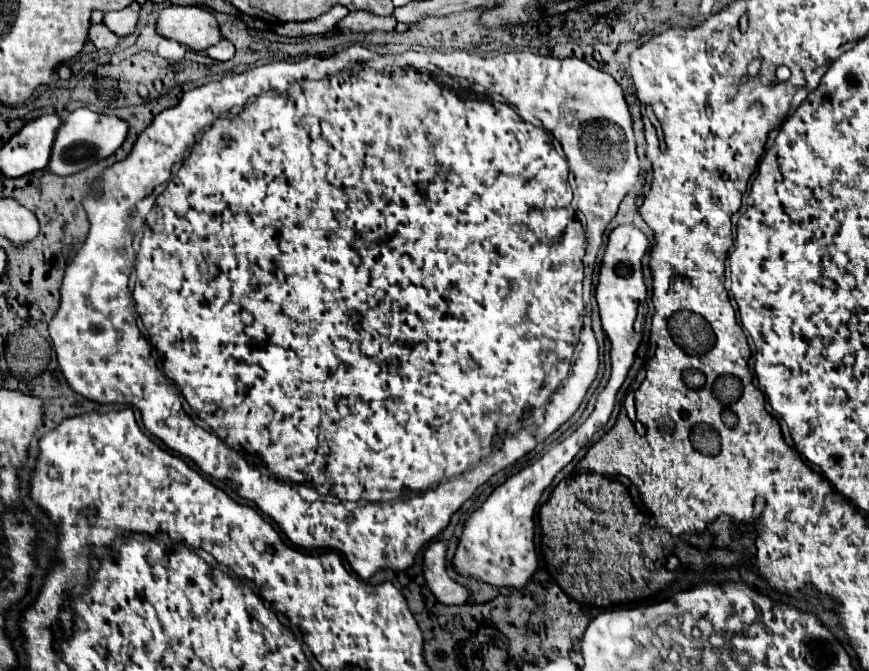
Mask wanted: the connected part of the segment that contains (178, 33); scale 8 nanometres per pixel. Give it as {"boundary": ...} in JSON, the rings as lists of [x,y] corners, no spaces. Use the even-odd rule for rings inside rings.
{"boundary":[[[198,5],[164,7],[158,17],[156,31],[194,51],[206,51],[222,39],[216,17]]]}

